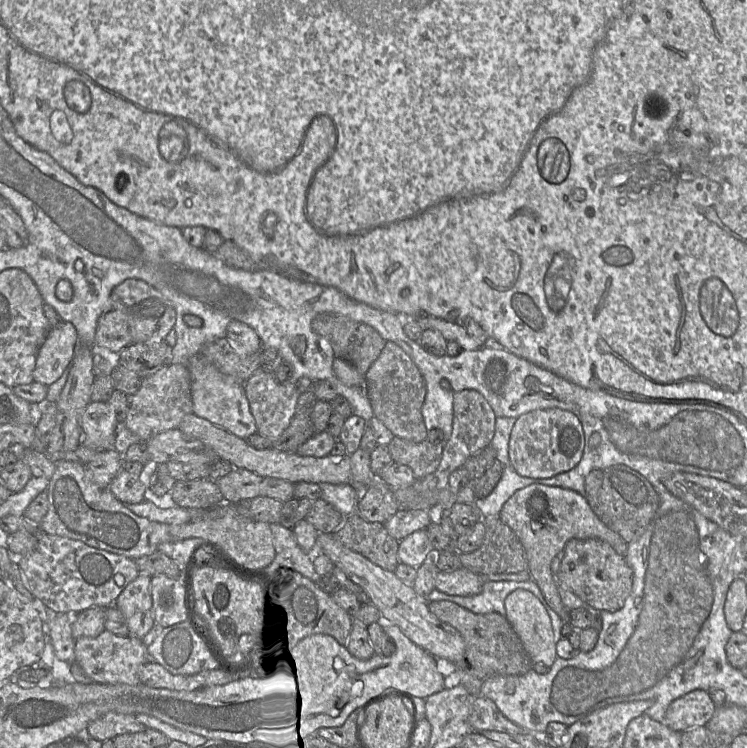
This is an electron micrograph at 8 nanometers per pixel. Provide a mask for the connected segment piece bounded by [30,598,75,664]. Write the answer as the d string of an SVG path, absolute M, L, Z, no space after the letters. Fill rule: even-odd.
M33 598L30 601L31 605L39 614L39 617L43 623L43 633L44 633L44 645L45 645L45 634L47 634L50 637L50 642L53 646L54 653L56 657L59 660L62 660L64 662L67 662L69 664L72 664L75 662L75 654L74 654L74 644L75 639L72 635L72 624L70 623L70 620L68 618L67 613L57 613L47 606L43 604L42 601L40 601L37 598Z

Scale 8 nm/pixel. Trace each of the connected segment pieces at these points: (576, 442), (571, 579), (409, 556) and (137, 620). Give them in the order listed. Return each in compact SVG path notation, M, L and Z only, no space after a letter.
M559 408L534 410L519 416L509 441L510 465L522 477L551 478L578 465L584 453L584 430L571 412Z
M572 539L563 550L563 559L557 573L558 584L578 596L587 606L596 610L620 610L632 591L633 571L624 556L599 539Z
M426 529L413 532L399 543L399 563L412 566L415 569L430 561L434 555L434 549Z
M140 573L122 590L113 604L124 616L130 636L141 640L155 624L150 579L151 576Z

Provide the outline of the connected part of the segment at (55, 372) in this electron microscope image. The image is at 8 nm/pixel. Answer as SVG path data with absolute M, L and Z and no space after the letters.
M61 321L51 327L38 350L33 381L49 386L56 382L75 356L77 331L70 322Z

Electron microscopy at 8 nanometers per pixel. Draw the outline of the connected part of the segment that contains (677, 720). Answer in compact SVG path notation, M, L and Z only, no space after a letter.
M694 690L674 700L667 708L664 724L678 732L705 726L713 717L716 705L708 691Z

